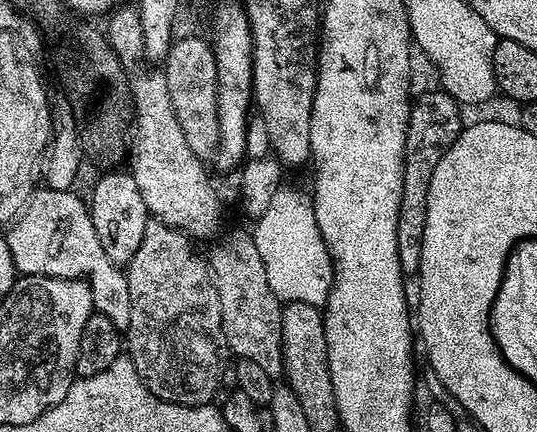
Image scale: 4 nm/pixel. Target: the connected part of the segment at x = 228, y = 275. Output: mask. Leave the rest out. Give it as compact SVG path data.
M252 233L227 235L222 240L221 246L214 248L213 255L208 255L207 261L219 296L221 327L230 351L237 358L255 360L255 364L259 364L259 368L263 368L263 372L267 372L270 376L277 376L277 373L280 375L285 369L281 351L281 307L283 303L275 296L267 280L267 268L263 268L263 256L259 256L259 248L255 248Z

